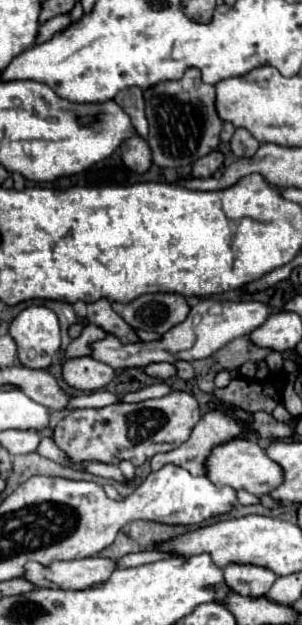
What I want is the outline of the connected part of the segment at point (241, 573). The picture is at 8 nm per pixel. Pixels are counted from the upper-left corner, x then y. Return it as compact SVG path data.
M227 564L225 578L233 592L241 596L263 596L275 582L275 572L255 564Z

